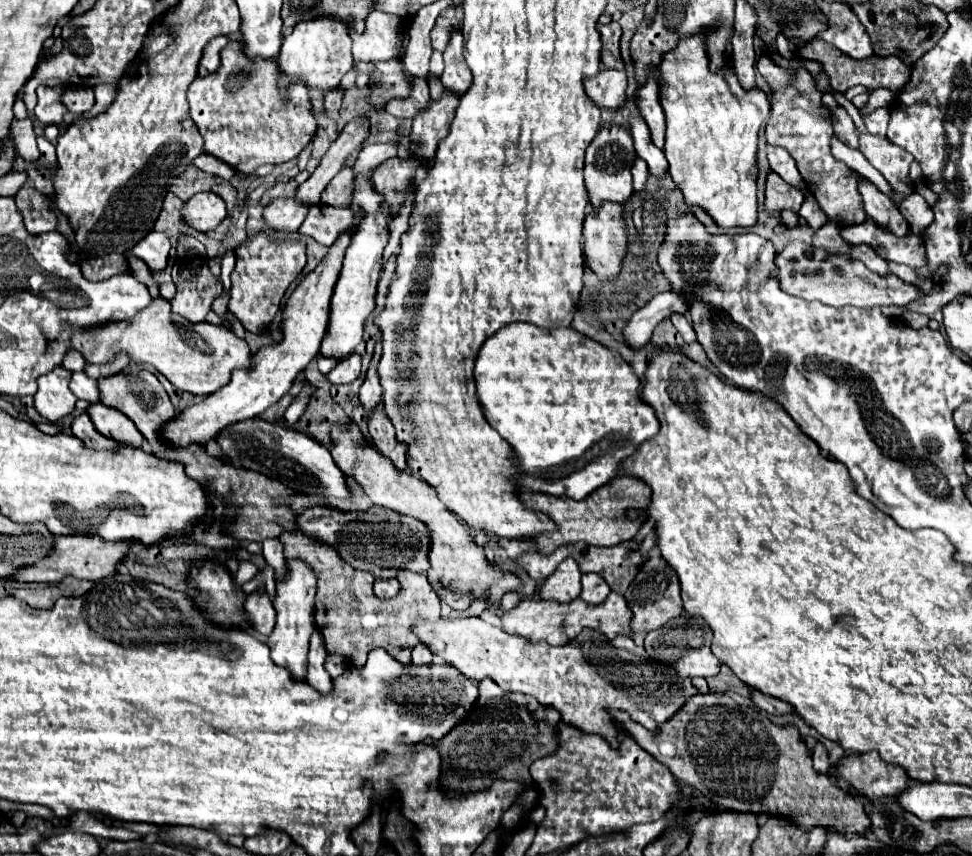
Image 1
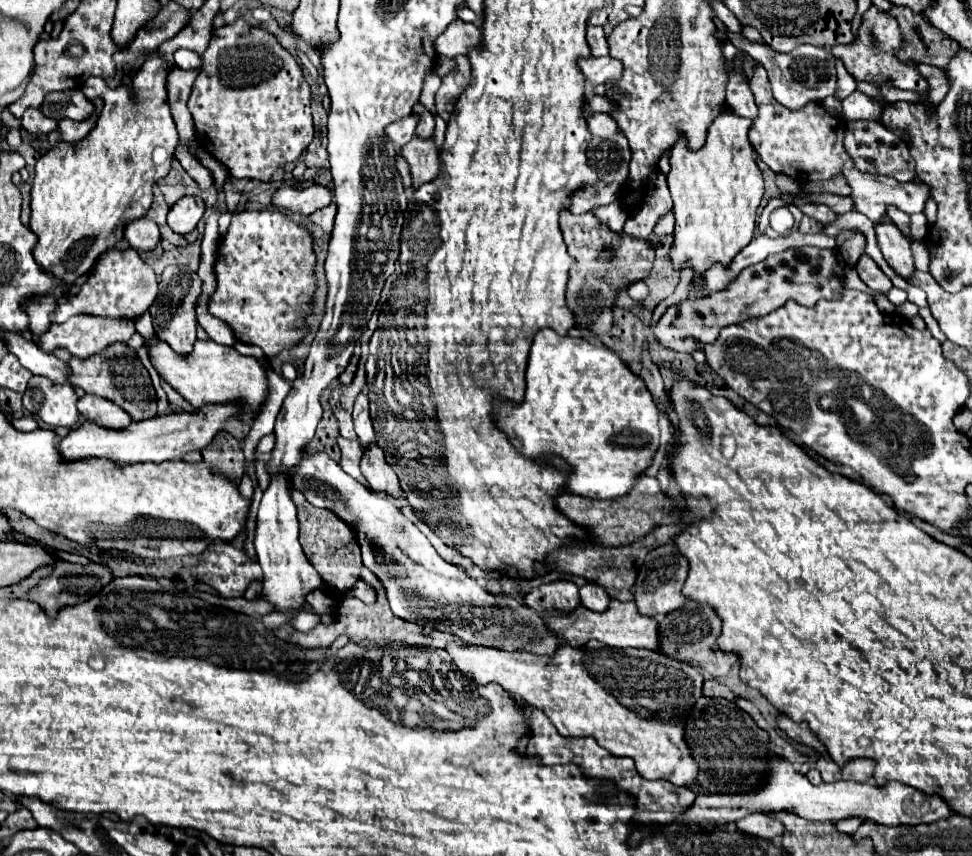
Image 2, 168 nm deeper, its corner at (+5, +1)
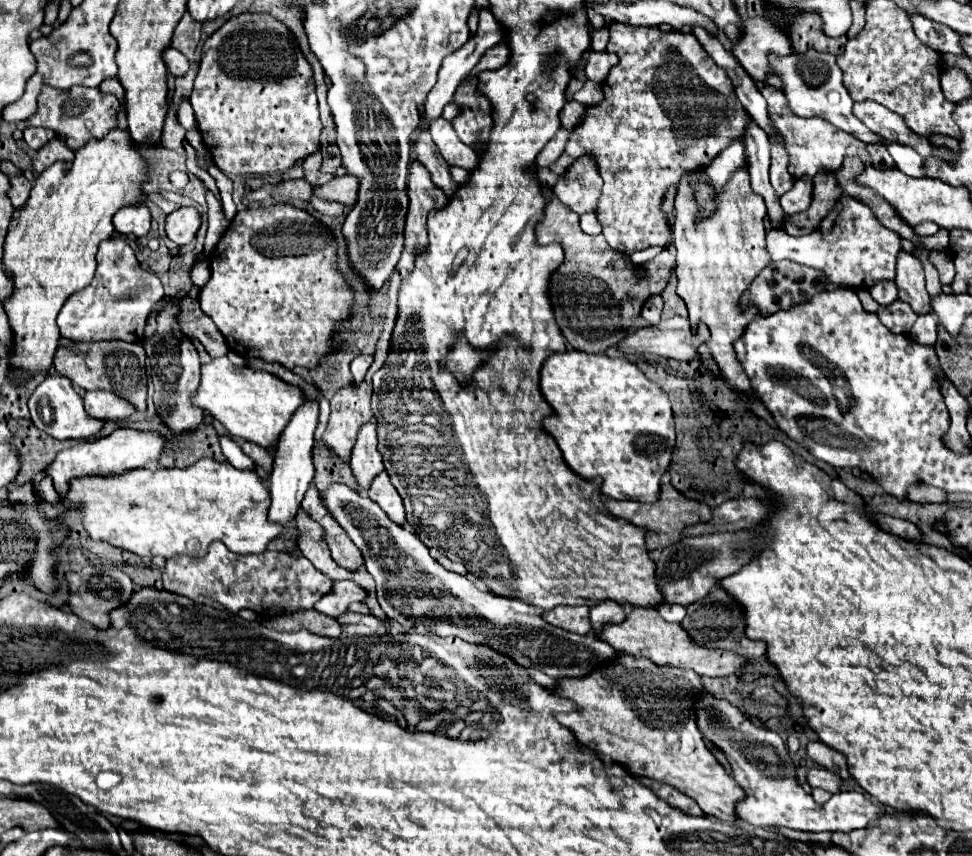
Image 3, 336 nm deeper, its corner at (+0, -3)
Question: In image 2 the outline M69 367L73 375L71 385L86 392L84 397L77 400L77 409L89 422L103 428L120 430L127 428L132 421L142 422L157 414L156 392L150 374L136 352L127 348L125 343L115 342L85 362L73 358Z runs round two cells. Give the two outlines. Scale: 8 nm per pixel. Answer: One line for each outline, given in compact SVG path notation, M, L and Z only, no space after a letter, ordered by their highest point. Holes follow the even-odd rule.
M115 342L85 362L73 358L69 367L73 375L70 379L72 386L82 388L87 394L100 396L100 399L109 400L109 403L117 404L117 407L124 409L132 417L132 421L142 422L157 414L156 392L150 374L136 356L136 352L127 348L125 343Z
M87 394L77 400L79 414L87 418L89 422L98 424L103 428L120 430L127 428L132 422L132 417L117 407L117 404L109 403L109 400L100 399L100 396Z

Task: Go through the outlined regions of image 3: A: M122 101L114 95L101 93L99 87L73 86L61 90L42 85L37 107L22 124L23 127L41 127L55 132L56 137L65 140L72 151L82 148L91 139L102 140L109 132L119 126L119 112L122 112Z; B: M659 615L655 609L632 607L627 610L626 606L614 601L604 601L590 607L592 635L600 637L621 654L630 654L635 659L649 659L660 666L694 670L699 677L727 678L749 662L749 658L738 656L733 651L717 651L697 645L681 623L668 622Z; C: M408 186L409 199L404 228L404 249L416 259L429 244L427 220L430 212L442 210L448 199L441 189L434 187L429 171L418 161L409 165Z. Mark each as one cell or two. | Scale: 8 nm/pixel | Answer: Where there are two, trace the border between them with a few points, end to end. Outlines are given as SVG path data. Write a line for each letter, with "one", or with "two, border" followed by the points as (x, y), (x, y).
A: one
B: two, border (627, 610), (626, 617), (619, 623), (608, 624), (601, 631), (600, 637)
C: one

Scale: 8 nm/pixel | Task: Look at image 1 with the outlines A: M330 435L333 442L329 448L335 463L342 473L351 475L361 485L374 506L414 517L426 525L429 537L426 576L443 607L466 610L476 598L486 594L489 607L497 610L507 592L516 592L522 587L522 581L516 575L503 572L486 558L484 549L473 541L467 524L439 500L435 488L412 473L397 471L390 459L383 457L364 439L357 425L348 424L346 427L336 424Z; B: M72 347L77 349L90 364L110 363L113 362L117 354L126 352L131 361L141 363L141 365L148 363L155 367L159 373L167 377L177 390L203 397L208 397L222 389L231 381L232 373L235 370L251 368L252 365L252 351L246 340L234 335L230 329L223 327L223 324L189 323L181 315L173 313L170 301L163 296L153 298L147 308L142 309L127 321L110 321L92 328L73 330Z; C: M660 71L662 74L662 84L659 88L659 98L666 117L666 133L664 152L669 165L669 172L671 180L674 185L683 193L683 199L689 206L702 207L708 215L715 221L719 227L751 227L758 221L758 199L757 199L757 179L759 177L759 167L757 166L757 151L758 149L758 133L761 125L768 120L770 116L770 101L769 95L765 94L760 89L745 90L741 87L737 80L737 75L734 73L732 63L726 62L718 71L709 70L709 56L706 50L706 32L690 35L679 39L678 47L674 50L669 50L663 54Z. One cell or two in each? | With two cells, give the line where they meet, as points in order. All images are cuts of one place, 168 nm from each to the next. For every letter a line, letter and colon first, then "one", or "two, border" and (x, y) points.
A: one
B: one
C: one

